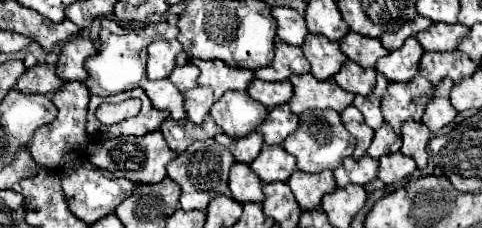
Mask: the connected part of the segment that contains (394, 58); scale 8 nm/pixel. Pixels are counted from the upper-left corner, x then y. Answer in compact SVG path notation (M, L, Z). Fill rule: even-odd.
M408 38L400 50L394 50L376 62L376 70L390 82L410 82L420 72L424 50L416 38Z

